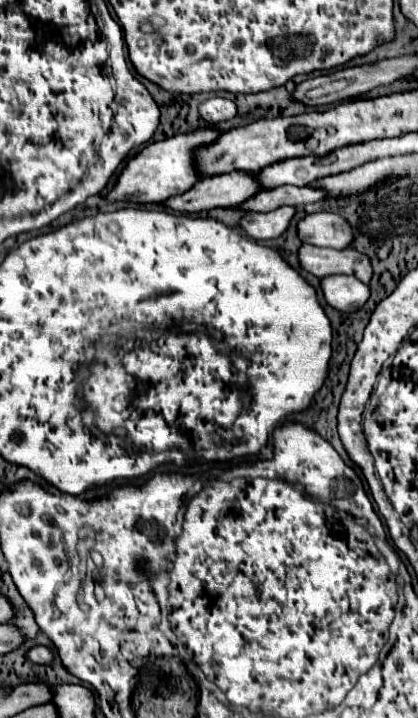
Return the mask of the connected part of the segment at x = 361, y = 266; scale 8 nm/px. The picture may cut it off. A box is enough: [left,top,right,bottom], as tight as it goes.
[298,245,372,283]

